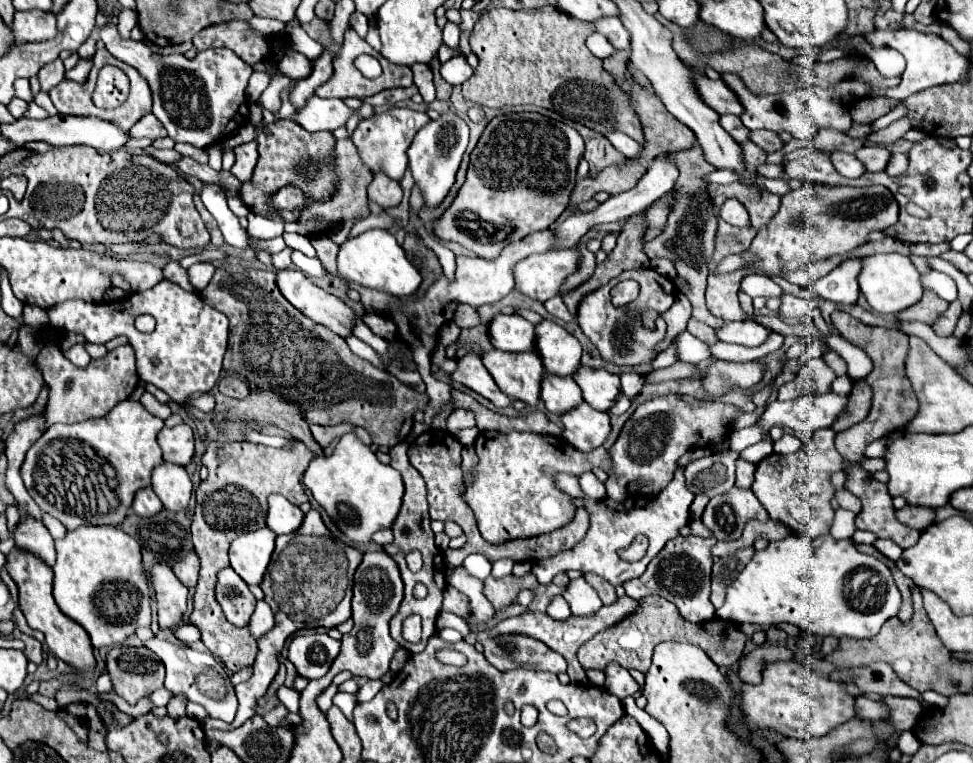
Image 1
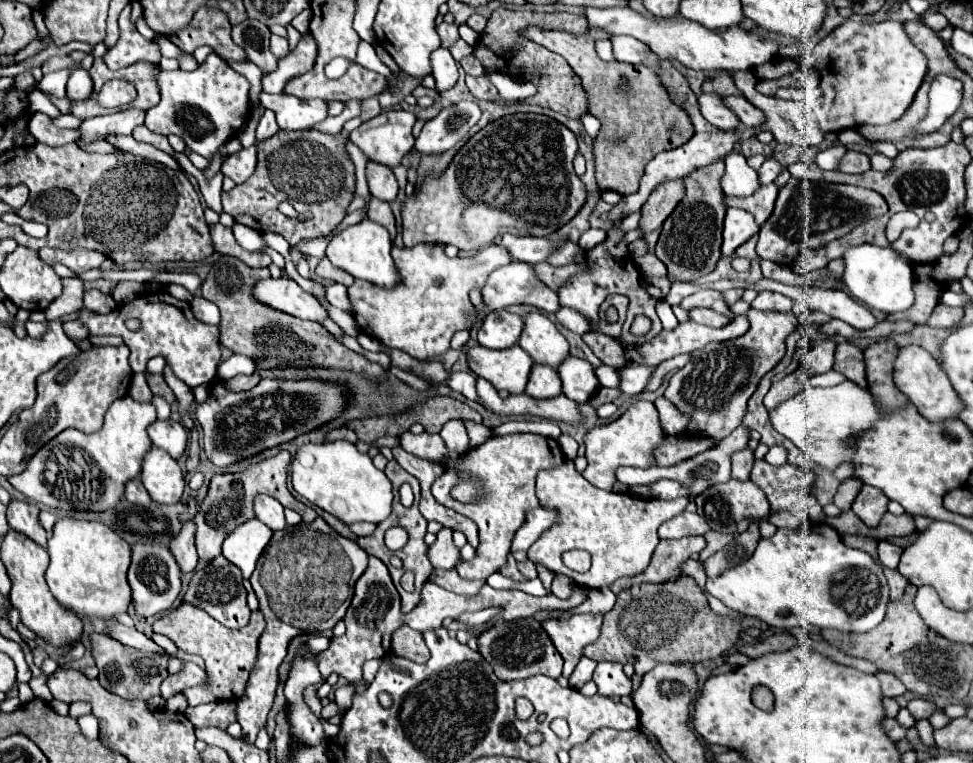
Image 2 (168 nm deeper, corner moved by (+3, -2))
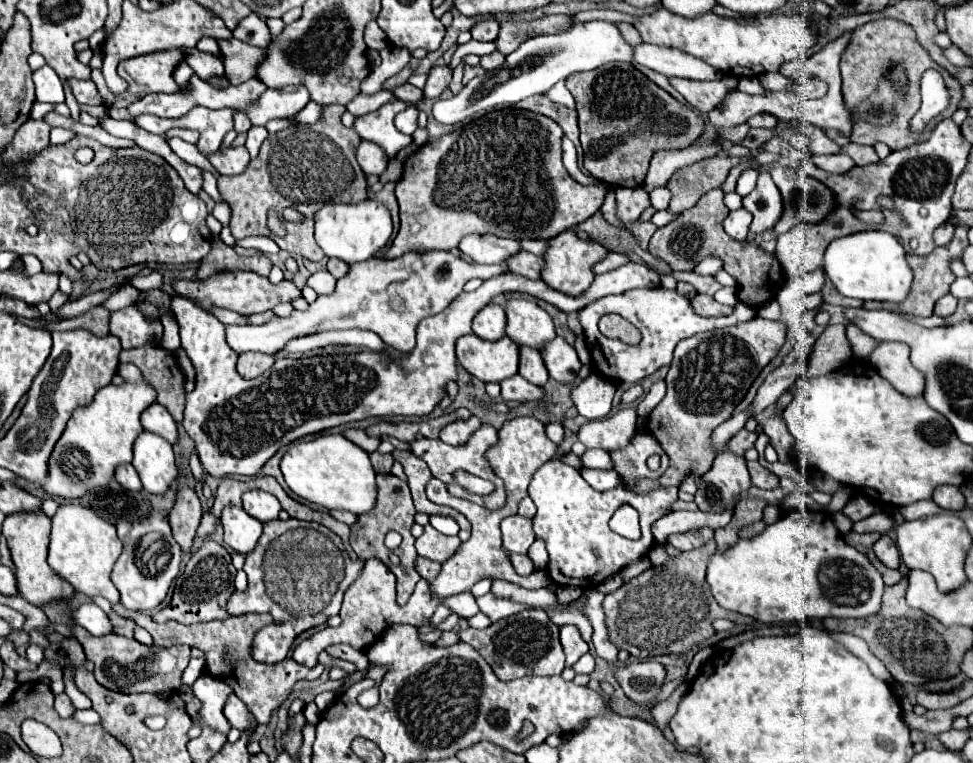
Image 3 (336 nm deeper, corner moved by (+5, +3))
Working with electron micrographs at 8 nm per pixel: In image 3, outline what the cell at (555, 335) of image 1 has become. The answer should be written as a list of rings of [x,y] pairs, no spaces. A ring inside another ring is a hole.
[[[508,300],[506,312],[506,334],[518,346],[530,346],[540,350],[548,340],[556,336],[550,314],[530,300]]]

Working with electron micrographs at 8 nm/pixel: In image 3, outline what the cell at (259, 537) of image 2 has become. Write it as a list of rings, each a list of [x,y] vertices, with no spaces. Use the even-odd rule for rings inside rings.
[[[226,506],[220,514],[220,522],[224,528],[224,542],[228,548],[246,554],[254,550],[260,534],[262,534],[262,522],[252,518],[244,508],[238,506]]]

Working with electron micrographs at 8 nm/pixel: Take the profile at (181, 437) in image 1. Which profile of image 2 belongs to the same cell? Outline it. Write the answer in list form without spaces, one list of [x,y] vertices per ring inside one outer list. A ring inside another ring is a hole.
[[[166,419],[166,421],[156,421],[148,427],[148,435],[152,443],[160,449],[164,449],[172,459],[180,459],[182,453],[186,451],[188,445],[188,431],[180,421]]]

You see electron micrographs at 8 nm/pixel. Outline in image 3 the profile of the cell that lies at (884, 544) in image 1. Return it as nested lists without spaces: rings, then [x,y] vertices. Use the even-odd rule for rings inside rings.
[[[886,534],[874,544],[874,554],[888,568],[898,568],[900,566],[900,552],[898,552],[896,544],[890,540],[890,536],[886,536]]]

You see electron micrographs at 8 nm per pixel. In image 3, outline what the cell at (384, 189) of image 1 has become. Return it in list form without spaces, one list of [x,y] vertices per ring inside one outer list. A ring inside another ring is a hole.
[[[360,142],[358,150],[356,150],[356,160],[360,164],[360,168],[364,170],[366,176],[370,174],[376,174],[380,176],[384,170],[386,170],[386,164],[388,164],[388,156],[386,152],[374,144],[374,142]]]

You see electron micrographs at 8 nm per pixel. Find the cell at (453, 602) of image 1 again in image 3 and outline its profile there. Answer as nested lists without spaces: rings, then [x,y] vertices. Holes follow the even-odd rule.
[[[370,558],[364,562],[362,574],[350,584],[350,588],[344,594],[344,602],[342,602],[342,610],[340,610],[340,618],[342,624],[338,628],[330,628],[326,626],[324,630],[320,630],[318,634],[314,634],[312,638],[304,640],[302,644],[298,644],[292,652],[294,662],[312,668],[318,664],[318,654],[330,646],[330,642],[348,642],[352,648],[358,650],[366,650],[368,646],[372,646],[374,642],[378,642],[382,638],[382,634],[386,632],[388,626],[392,624],[412,624],[412,626],[422,626],[432,612],[436,610],[436,606],[440,606],[442,600],[432,598],[430,588],[426,586],[428,582],[421,578],[415,586],[412,600],[406,606],[398,606],[396,604],[396,576],[390,572],[388,566],[384,566],[380,560]]]

